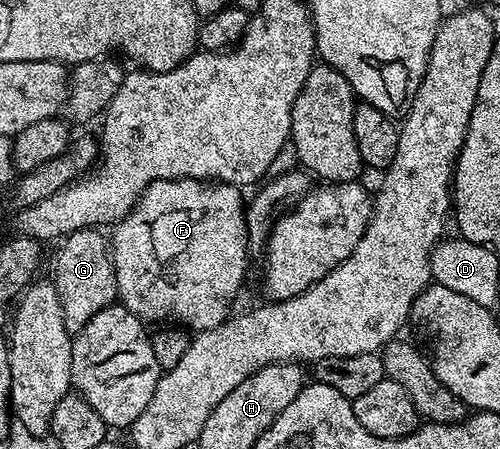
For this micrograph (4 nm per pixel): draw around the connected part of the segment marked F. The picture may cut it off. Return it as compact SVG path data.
M202 178L151 182L132 211L110 230L116 293L124 307L149 323L169 318L169 323L192 332L209 330L226 321L230 316L228 305L235 300L248 270L246 198L240 194L241 187Z

